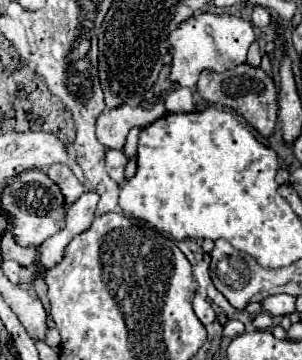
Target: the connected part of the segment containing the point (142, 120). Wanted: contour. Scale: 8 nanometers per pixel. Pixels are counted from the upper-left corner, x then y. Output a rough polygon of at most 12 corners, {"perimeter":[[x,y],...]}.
{"perimeter":[[164,103],[150,109],[122,105],[96,121],[96,137],[122,149],[132,127],[148,127],[164,115]]}

